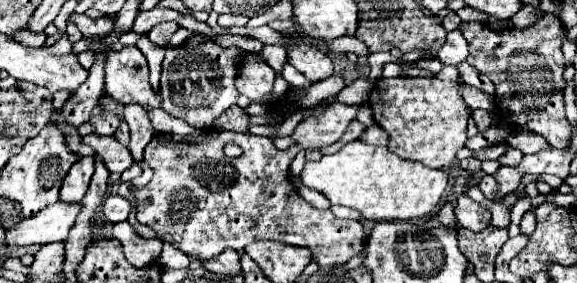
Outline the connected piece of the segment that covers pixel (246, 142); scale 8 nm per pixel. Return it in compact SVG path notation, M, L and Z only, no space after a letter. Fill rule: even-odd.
M332 103L326 113L306 117L304 121L298 123L298 127L292 133L294 145L288 147L286 151L276 149L272 139L252 135L252 133L234 133L234 131L218 131L218 129L204 129L200 135L206 137L172 137L158 133L152 137L152 141L144 149L144 161L152 167L154 177L148 185L142 189L130 191L136 201L136 219L142 225L152 227L162 241L168 241L172 247L180 249L186 253L190 259L212 259L224 249L244 249L252 241L258 239L270 239L270 241L282 241L288 245L300 245L308 247L312 251L312 257L318 261L320 267L332 267L332 265L344 265L352 257L356 257L362 247L364 247L364 229L360 221L352 219L338 219L332 215L332 211L318 211L312 205L308 205L298 191L294 189L290 181L290 163L294 155L300 149L306 147L324 147L336 143L342 133L346 131L348 123L356 119L356 107L342 105L342 103ZM226 143L236 143L242 149L240 157L226 157L224 155L224 145Z

